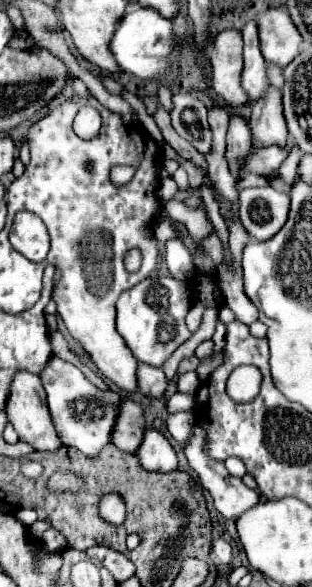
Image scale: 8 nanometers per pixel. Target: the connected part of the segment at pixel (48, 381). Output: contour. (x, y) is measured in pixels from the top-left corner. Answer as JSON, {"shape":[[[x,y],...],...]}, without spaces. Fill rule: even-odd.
{"shape":[[[52,357],[50,363],[46,363],[40,379],[48,395],[48,409],[60,441],[94,457],[100,451],[100,447],[110,441],[110,431],[116,421],[116,405],[124,397],[118,393],[98,391],[76,365],[70,365],[56,357]]]}

